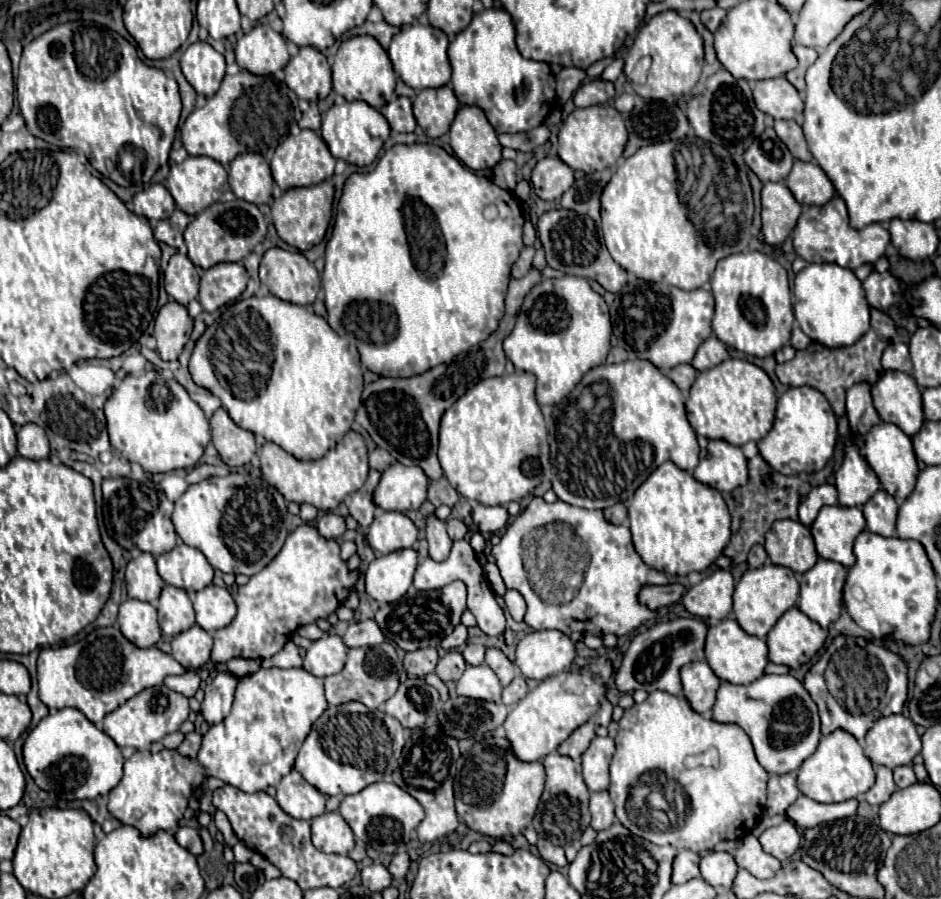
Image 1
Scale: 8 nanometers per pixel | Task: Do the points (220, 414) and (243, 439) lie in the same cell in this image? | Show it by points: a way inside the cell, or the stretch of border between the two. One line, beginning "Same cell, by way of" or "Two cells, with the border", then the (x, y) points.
Same cell, by way of (227, 432)

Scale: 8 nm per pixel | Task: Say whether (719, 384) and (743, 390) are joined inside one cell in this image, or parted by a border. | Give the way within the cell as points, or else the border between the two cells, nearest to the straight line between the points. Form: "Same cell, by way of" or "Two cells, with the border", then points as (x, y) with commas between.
Same cell, by way of (732, 394), (743, 383)

